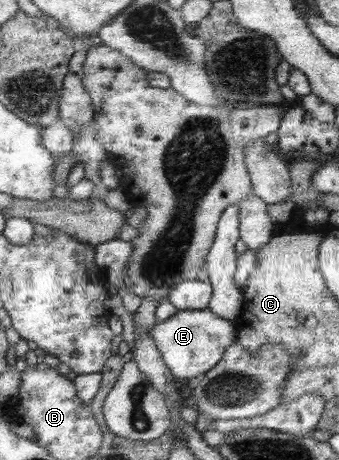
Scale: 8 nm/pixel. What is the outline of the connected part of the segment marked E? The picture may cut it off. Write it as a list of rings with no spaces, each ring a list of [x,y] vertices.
[[[211,308],[196,310],[178,310],[167,321],[157,322],[152,330],[153,337],[163,354],[167,367],[180,383],[191,381],[211,368],[222,359],[227,347],[237,340],[236,321],[222,318]]]

